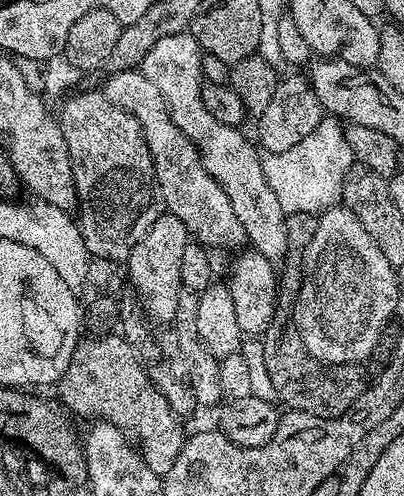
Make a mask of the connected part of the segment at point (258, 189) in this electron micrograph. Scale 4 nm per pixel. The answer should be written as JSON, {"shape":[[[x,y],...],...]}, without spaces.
{"shape":[[[187,31],[168,35],[168,39],[160,39],[160,43],[156,43],[156,47],[152,47],[152,51],[148,51],[148,55],[144,55],[140,71],[148,80],[156,83],[156,87],[160,87],[160,95],[166,99],[166,109],[170,113],[172,123],[176,123],[176,127],[180,127],[183,135],[189,137],[191,143],[198,148],[198,155],[202,158],[202,165],[208,171],[208,175],[212,175],[212,179],[216,179],[216,183],[228,195],[228,203],[232,203],[232,211],[238,220],[239,230],[244,237],[246,233],[247,239],[250,240],[249,248],[270,261],[275,267],[281,266],[288,255],[288,227],[286,226],[288,214],[280,207],[275,192],[268,187],[259,146],[253,140],[250,142],[241,133],[243,131],[241,128],[220,123],[209,113],[208,107],[204,107],[202,55],[202,48],[198,46],[198,41],[193,33]]]}

